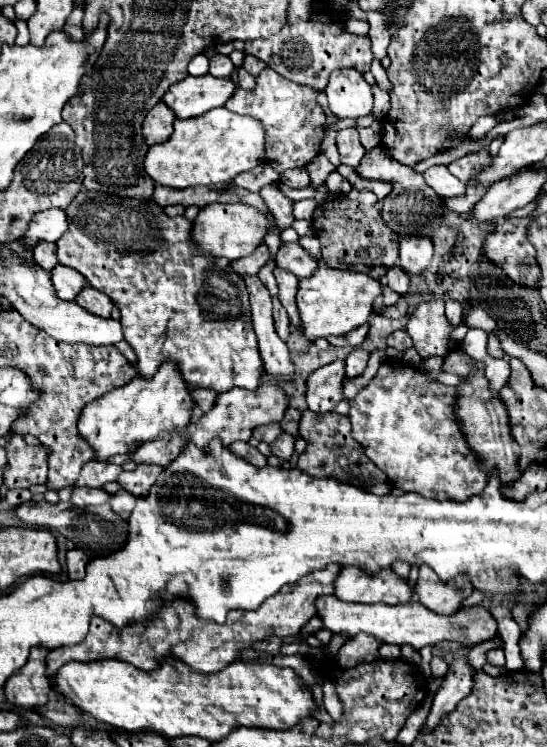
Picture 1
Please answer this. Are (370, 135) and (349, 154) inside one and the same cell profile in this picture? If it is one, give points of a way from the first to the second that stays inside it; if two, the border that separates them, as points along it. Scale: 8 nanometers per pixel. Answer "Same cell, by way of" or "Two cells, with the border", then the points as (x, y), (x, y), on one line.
Two cells, with the border (358, 129), (360, 142), (367, 151)

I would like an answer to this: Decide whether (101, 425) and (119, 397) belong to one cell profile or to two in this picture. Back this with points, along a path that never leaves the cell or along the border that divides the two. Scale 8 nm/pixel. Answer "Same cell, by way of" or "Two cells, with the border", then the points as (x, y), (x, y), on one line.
Same cell, by way of (116, 412)

